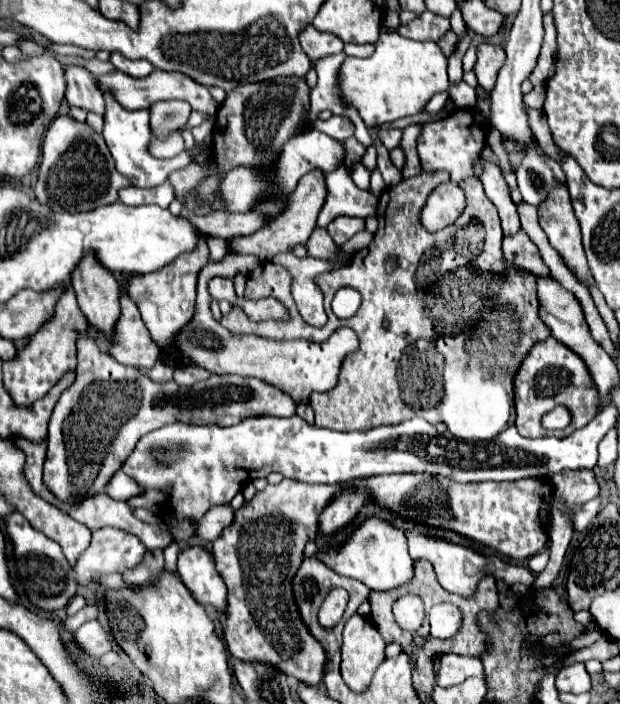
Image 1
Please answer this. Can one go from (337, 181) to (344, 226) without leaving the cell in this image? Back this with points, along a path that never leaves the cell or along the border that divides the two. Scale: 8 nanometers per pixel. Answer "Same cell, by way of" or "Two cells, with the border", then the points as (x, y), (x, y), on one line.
Two cells, with the border (327, 227), (328, 224), (330, 224), (330, 222), (334, 220), (334, 218), (340, 217), (341, 215), (351, 215), (351, 217), (360, 217), (365, 219)

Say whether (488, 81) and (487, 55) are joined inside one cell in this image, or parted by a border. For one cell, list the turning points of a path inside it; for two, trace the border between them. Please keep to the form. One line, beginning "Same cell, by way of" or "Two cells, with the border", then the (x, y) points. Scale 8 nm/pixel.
Same cell, by way of (482, 69)

